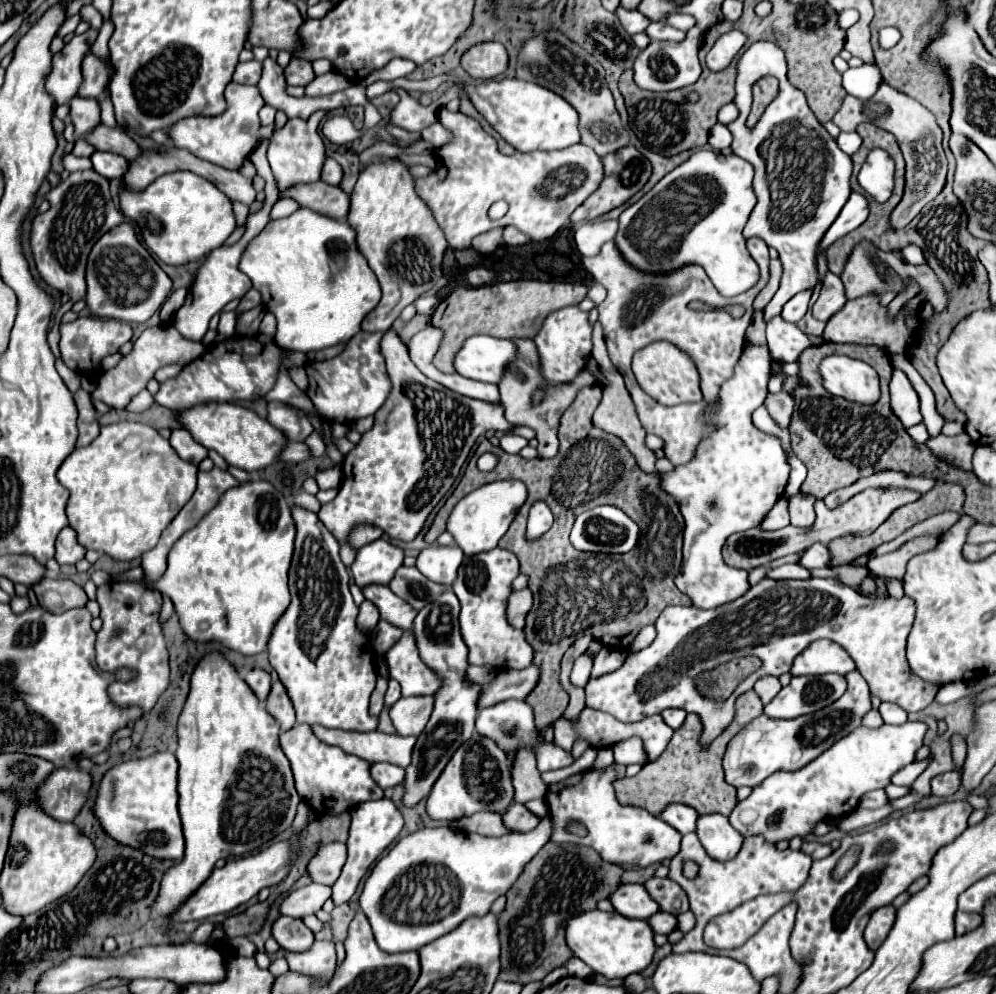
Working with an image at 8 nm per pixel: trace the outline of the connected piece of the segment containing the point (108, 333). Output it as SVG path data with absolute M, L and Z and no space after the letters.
M86 316L86 318L78 318L70 324L62 324L60 334L62 334L60 354L62 354L62 360L68 364L68 368L72 368L76 372L80 370L80 372L86 372L86 374L90 374L90 370L94 370L96 374L100 374L102 358L108 356L108 354L116 354L122 344L130 342L132 336L134 336L134 330L128 322Z

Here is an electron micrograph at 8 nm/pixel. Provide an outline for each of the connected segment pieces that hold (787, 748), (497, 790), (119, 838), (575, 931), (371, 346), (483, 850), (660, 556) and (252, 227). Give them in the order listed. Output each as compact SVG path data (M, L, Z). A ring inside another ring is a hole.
M858 670L848 672L845 678L848 683L846 694L838 698L834 704L818 712L792 718L792 720L774 720L762 714L754 718L750 724L746 724L726 748L726 754L724 754L726 782L732 784L734 788L740 788L740 786L754 788L778 770L786 770L786 772L800 770L808 762L818 758L824 750L828 750L836 740L856 730L860 726L862 716L872 708L870 690Z
M474 734L468 742L464 742L450 758L440 778L436 780L426 810L434 820L458 820L462 816L472 816L474 812L492 810L504 814L514 798L514 788L510 780L510 768L506 754L498 748L492 738L482 734Z
M156 752L146 758L128 760L112 766L100 780L98 796L92 806L96 820L106 836L122 846L140 848L158 860L182 860L184 834L178 814L178 762L172 752Z
M584 912L570 918L564 924L564 932L572 954L586 962L596 974L602 974L606 978L624 978L632 972L642 972L656 952L654 932L648 928L648 922L626 918L618 912Z
M358 332L348 342L348 348L336 358L306 364L306 374L310 382L306 394L324 420L354 424L358 418L372 416L384 404L390 392L390 380L386 374L384 358L380 356L380 338L382 334Z
M544 816L530 832L514 832L498 838L474 832L468 836L448 826L422 828L400 838L396 846L376 862L360 894L360 908L372 926L378 948L388 954L418 950L452 932L466 918L488 914L492 902L508 892L524 870L524 864L536 856L550 836L552 818ZM418 882L426 888L426 898L412 910L410 900Z
M596 384L578 390L572 406L568 406L560 418L560 452L552 460L524 460L518 454L508 456L506 452L500 452L488 440L480 442L466 466L460 484L438 510L430 530L424 536L428 544L436 542L436 538L446 530L450 510L472 490L488 482L510 478L522 480L526 484L528 498L516 512L508 532L502 536L498 546L518 556L520 572L528 576L528 588L534 594L534 604L526 616L524 634L526 642L534 648L532 664L540 668L540 680L526 696L526 702L534 710L536 730L540 732L558 720L568 706L568 692L558 684L558 670L562 654L576 640L576 632L580 632L580 636L592 634L594 640L604 642L604 646L628 650L636 634L644 626L654 624L666 606L692 606L692 600L674 584L682 564L684 532L684 518L680 516L678 504L672 500L672 496L660 492L660 480L656 472L644 474L640 468L636 468L634 456L628 452L620 438L592 426L590 418L600 402L600 396L602 388L596 388ZM484 452L498 456L498 464L490 472L480 472L476 466L478 456ZM534 500L544 500L550 506L554 514L554 526L540 538L526 540L526 516ZM576 504L620 504L620 510L628 512L640 530L644 530L642 544L638 544L638 548L630 550L628 554L588 554L572 548L568 534L576 518ZM630 594L644 598L630 598Z
M262 208L260 212L256 214L250 214L248 216L248 224L246 224L246 232L244 236L234 244L234 246L220 246L216 250L210 252L210 256L206 258L206 262L200 266L198 270L198 276L196 280L192 282L190 290L188 290L188 296L186 296L186 302L184 306L178 310L176 318L174 318L174 326L176 330L180 330L188 340L194 340L194 342L202 342L206 332L208 332L208 322L214 314L218 314L224 304L228 304L230 300L236 300L236 298L242 298L250 288L252 288L252 282L248 280L248 276L244 276L240 270L238 270L238 262L240 262L240 256L242 256L242 250L246 248L248 240L252 240L256 234L260 234L260 230L268 224L270 220L270 212L266 212L266 208Z

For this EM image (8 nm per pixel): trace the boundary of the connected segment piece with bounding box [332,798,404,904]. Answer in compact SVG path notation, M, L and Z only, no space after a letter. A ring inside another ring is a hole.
M388 798L364 802L364 804L358 804L356 808L352 808L352 826L350 826L350 836L346 842L348 858L342 866L342 874L338 876L338 880L332 886L332 898L336 904L344 904L352 898L352 894L358 888L360 878L366 874L370 864L382 854L382 850L394 842L394 838L400 834L402 826L404 826L404 820L402 820L398 808L394 806L394 802Z

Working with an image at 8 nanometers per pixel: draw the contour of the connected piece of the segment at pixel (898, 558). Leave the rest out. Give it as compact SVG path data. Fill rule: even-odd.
M916 538L908 544L904 544L904 548L896 550L896 552L890 552L890 554L884 554L884 556L878 556L878 558L872 558L868 562L868 570L870 572L876 572L878 576L904 576L906 572L906 564L908 560L914 556L914 554L920 554L920 552L926 552L930 550L932 546L936 546L938 540L932 540L932 538Z

